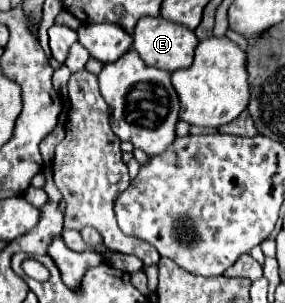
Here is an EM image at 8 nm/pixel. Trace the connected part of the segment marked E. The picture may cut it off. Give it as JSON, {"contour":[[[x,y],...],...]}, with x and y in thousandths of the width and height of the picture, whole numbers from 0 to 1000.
{"contour":[[[491,56],[470,89],[463,129],[470,129],[463,155],[484,168],[491,195],[505,195],[505,208],[519,208],[533,221],[561,221],[596,241],[618,228],[667,221],[674,188],[681,188],[681,162],[695,149],[695,129],[674,96],[639,89],[625,76],[604,76],[575,56]]]}

